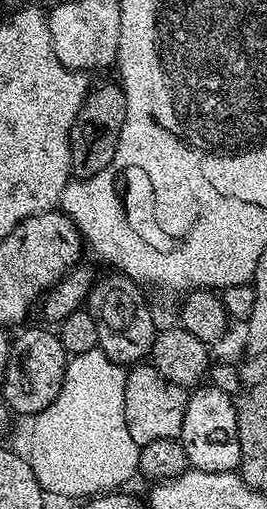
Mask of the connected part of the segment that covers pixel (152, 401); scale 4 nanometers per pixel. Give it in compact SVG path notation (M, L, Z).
M141 362L129 367L124 377L124 417L130 438L134 438L138 446L177 439L182 430L188 398L186 389L162 378L152 363Z

